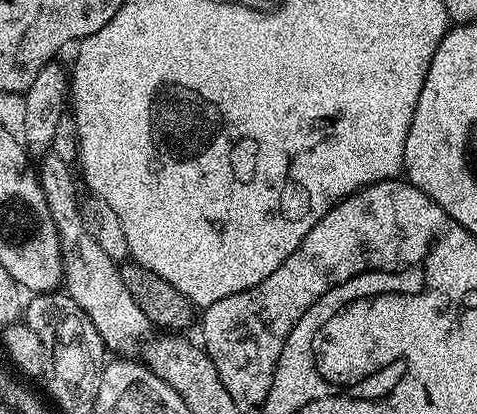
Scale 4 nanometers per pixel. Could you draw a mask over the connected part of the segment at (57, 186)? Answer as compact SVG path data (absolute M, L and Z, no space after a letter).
M57 153L45 155L41 156L41 158L43 157L42 168L38 171L38 179L42 182L42 195L46 198L44 209L52 217L52 221L56 225L56 233L60 237L65 294L70 295L72 301L76 301L76 305L80 305L80 309L84 309L84 313L88 313L92 325L96 325L103 343L111 352L129 352L126 350L130 347L130 339L136 338L145 327L148 327L147 317L140 309L140 305L136 305L136 301L132 301L132 293L128 293L128 289L124 285L119 264L114 263L112 257L108 257L108 253L104 253L104 249L100 249L100 245L96 245L92 233L88 233L86 221L82 218L80 198L78 199L77 193L74 192L74 177L67 167L69 166L67 160L61 159Z

